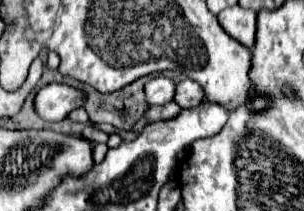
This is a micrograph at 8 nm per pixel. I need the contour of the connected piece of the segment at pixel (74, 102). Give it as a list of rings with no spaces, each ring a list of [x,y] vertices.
[[[48,84],[36,94],[36,112],[48,120],[64,120],[72,110],[84,106],[84,92],[68,84]]]

